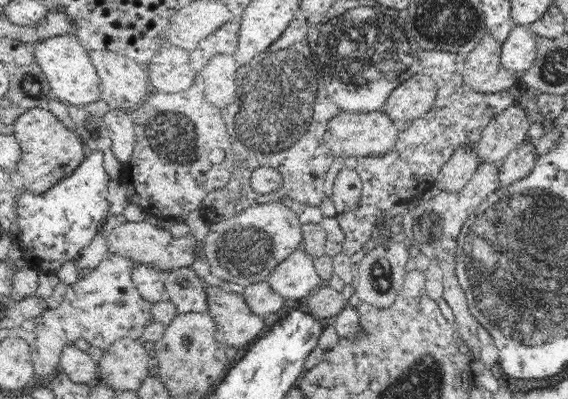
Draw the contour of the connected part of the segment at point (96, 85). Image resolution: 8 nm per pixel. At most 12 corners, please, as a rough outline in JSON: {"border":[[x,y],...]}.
{"border":[[75,36],[33,45],[59,101],[101,100],[100,77]]}

